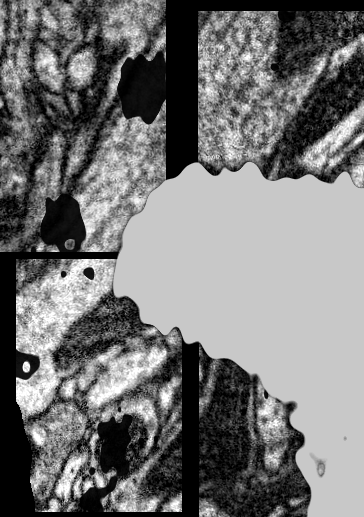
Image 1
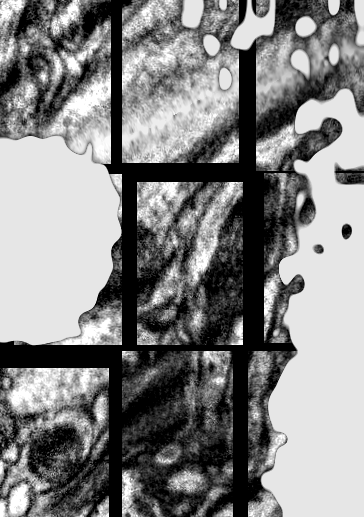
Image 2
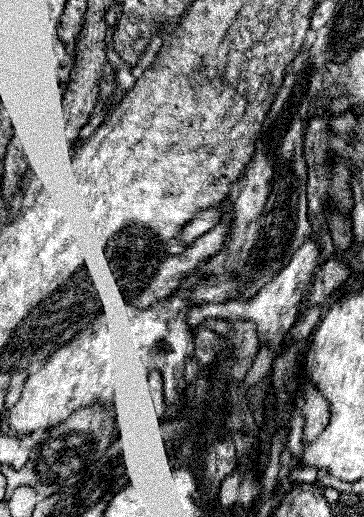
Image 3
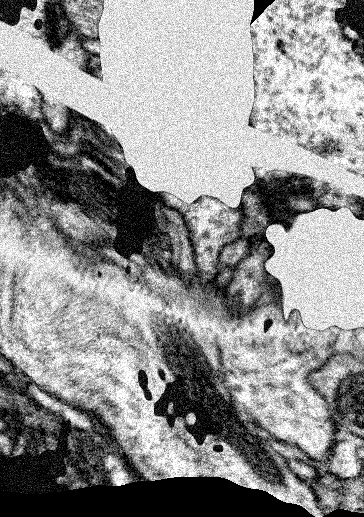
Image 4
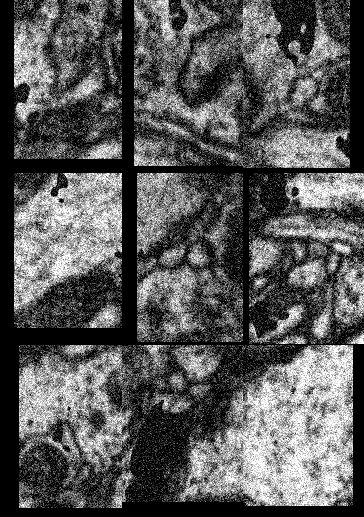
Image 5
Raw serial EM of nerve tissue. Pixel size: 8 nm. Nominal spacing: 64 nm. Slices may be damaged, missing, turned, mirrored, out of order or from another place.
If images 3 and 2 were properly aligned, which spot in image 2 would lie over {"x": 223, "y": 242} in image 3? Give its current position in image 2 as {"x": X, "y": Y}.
{"x": 191, "y": 247}

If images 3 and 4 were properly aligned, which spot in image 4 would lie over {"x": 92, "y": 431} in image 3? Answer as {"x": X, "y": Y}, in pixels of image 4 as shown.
{"x": 337, "y": 371}

